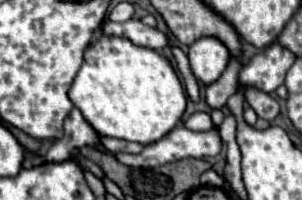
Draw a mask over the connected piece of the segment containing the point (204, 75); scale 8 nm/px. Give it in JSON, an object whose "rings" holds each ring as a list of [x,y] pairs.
{"rings":[[[201,38],[189,46],[189,64],[197,82],[207,88],[225,70],[229,62],[229,50],[217,38]]]}

